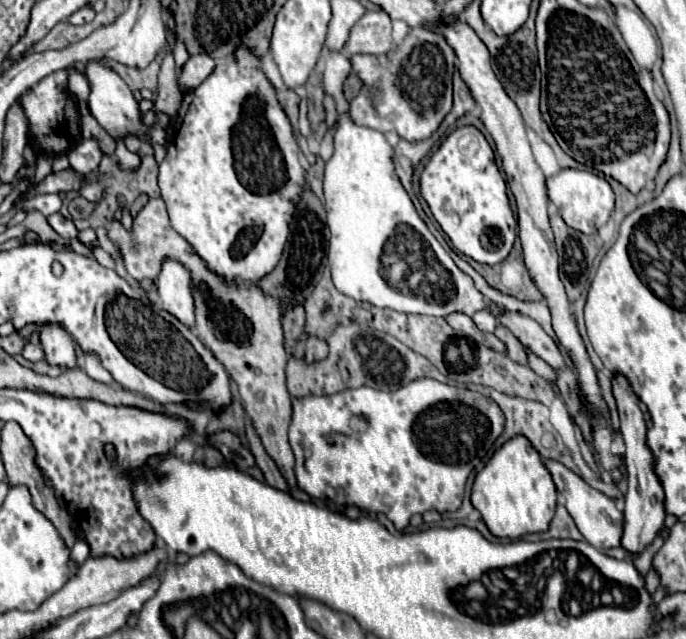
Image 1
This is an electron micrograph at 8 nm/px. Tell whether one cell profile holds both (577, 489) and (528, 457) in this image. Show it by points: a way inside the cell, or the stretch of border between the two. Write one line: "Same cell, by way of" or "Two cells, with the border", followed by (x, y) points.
Two cells, with the border (544, 460), (543, 463), (551, 474), (560, 497)

